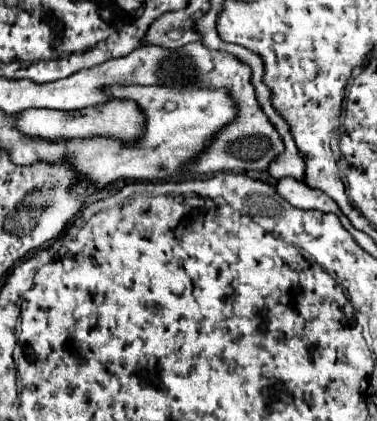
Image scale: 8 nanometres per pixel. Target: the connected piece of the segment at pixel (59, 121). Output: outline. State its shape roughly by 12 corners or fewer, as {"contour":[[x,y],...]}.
{"contour":[[110,99],[78,111],[28,109],[18,129],[30,137],[118,137],[144,127],[132,101]]}

